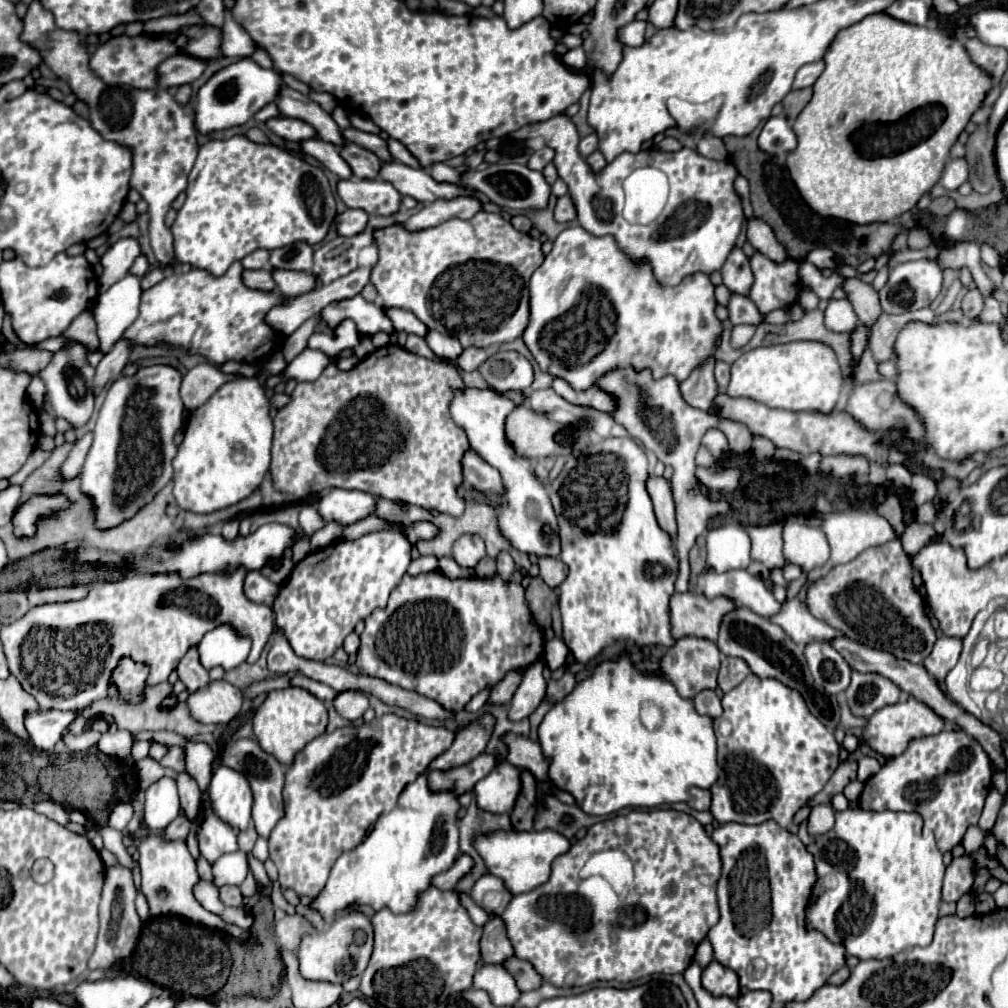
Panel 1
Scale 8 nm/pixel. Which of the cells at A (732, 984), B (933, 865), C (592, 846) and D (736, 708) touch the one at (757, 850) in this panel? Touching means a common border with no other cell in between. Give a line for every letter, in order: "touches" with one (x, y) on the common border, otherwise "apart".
A: touches (732, 972)
B: touches (810, 903)
C: touches (717, 883)
D: touches (754, 824)

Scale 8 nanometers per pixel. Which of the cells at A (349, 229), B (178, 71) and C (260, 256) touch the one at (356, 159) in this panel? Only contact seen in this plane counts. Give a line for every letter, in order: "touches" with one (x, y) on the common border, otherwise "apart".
A: apart
B: apart
C: apart

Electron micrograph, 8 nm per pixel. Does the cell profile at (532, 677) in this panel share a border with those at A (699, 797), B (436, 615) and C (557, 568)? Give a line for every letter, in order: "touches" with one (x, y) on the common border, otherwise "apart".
A: apart
B: touches (531, 665)
C: apart

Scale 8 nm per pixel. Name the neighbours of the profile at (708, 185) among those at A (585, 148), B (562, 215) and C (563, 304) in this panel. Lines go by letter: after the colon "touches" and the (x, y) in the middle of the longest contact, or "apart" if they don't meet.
A: touches (579, 150)
B: touches (573, 205)
C: touches (639, 259)

